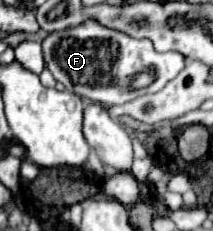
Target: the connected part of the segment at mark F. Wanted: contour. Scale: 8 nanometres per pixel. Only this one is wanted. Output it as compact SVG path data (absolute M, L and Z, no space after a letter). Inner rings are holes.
M89 21L89 25L79 25L77 29L51 33L43 41L43 57L47 69L59 83L65 85L65 89L101 105L119 105L141 95L155 93L175 79L185 67L185 57L181 53L159 53L149 39L133 39L125 33L117 33L115 29L105 29L95 21ZM141 71L153 71L155 79L147 87L133 87L133 81L141 75Z

